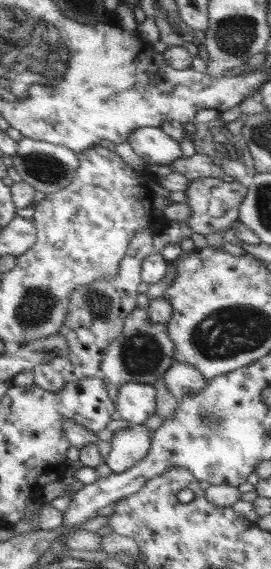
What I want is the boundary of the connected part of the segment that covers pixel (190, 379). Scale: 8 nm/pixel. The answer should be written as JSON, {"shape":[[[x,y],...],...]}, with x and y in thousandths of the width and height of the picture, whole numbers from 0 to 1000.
{"shape":[[[646,636],[605,668],[616,684],[661,701],[720,698],[742,687],[756,687],[779,673],[779,666],[756,663],[723,641],[697,641],[683,636]]]}

